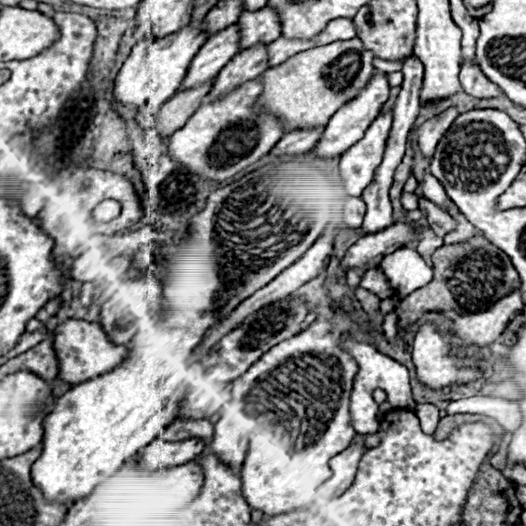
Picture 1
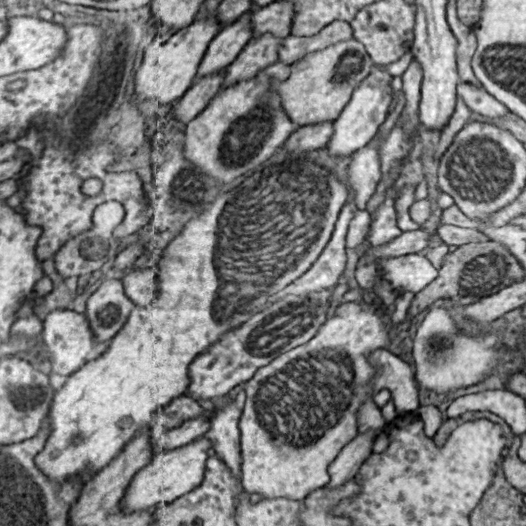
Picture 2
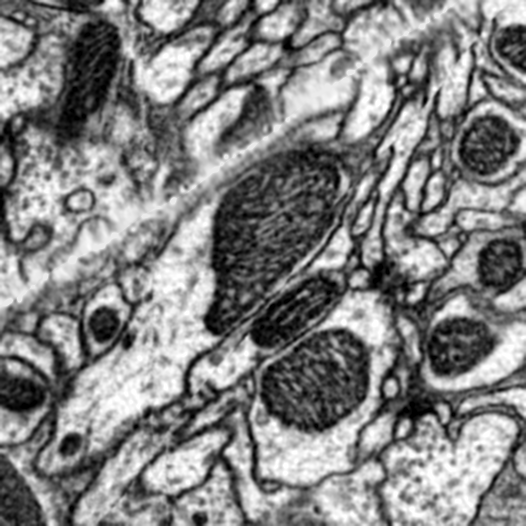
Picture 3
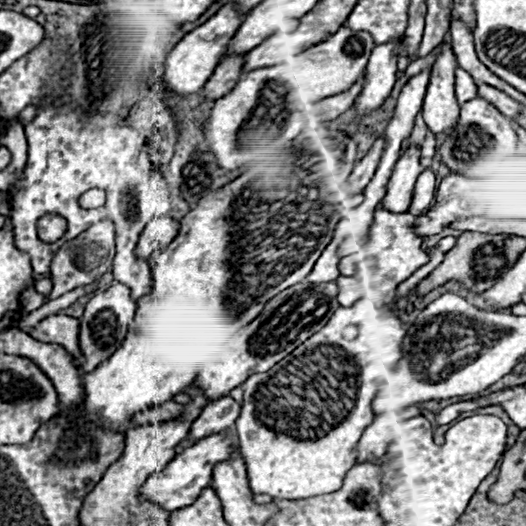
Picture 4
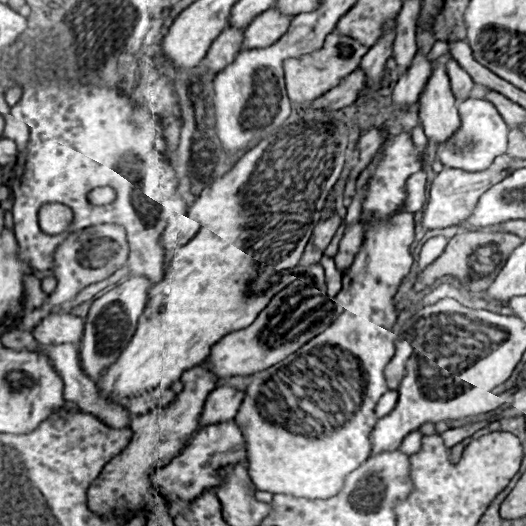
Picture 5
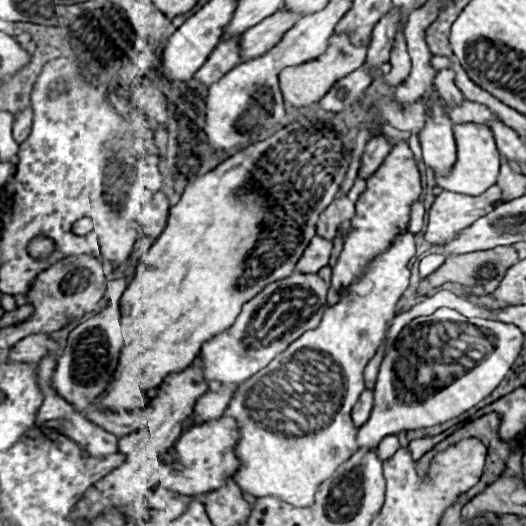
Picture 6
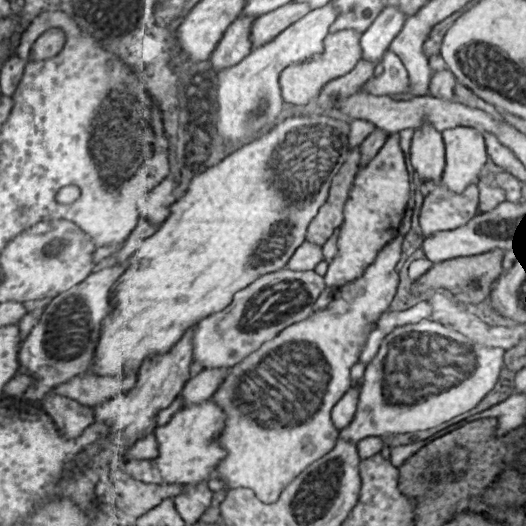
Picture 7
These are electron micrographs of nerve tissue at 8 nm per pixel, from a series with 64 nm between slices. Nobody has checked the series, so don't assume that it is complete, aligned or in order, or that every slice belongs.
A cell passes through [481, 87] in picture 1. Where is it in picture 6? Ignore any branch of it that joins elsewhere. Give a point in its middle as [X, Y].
[511, 148]

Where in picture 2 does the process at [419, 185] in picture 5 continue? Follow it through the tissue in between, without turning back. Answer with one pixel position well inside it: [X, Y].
[420, 213]

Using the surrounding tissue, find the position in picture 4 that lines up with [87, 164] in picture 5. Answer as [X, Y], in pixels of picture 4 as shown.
[79, 168]

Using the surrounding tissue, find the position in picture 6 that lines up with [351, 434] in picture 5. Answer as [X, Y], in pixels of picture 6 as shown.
[330, 441]

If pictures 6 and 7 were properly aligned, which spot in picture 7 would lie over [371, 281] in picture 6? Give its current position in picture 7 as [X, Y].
[362, 284]

